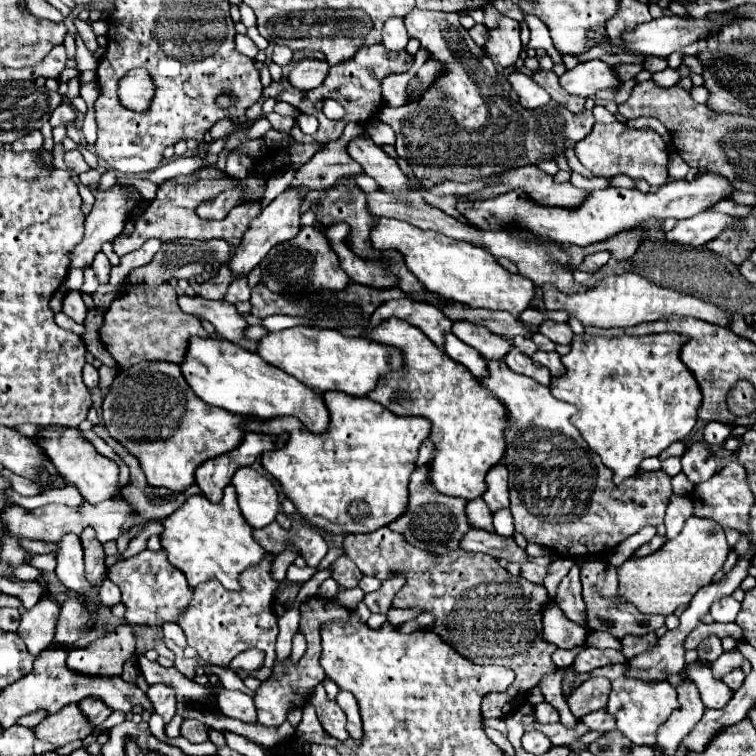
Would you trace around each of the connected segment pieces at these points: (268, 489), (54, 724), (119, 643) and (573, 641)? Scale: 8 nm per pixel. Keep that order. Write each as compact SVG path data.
M243 467L235 471L231 483L237 489L241 513L251 527L259 529L275 521L279 501L277 491L267 477L257 473L253 467Z
M71 703L63 707L59 713L49 715L39 727L35 727L35 739L53 743L57 747L67 745L77 739L85 739L87 735L93 733L97 725L91 725L83 713L79 713L79 705Z
M119 625L103 639L93 641L87 649L71 649L67 667L79 673L113 677L121 675L125 661L135 653L135 635L131 625Z
M547 605L543 609L543 639L557 645L559 649L575 649L585 647L587 631L569 621L557 605Z

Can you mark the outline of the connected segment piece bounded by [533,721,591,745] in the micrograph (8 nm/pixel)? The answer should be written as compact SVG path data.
M535 721L533 725L535 725L535 729L539 729L541 733L545 733L545 735L551 739L553 745L573 745L573 743L577 743L585 733L591 731L591 729L587 729L585 725L581 725L581 723L577 723L577 725L571 727L571 729L567 729L567 727L561 725L561 723L555 723L555 725L539 725L539 723Z

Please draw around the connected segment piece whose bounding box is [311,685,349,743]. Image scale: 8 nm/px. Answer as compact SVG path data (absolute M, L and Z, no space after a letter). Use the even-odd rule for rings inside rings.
M317 685L313 689L313 693L311 693L311 705L315 707L317 717L319 717L321 725L323 725L323 729L331 737L339 739L341 743L349 739L349 733L345 729L345 721L347 721L345 719L345 713L339 709L339 705L335 701L327 699L327 693L325 693L323 685Z

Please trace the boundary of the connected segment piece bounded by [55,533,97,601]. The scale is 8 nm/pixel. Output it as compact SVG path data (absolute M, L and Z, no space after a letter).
M67 533L57 541L57 577L61 579L61 583L69 589L73 589L75 593L83 595L89 601L95 601L97 595L93 593L93 587L87 583L85 579L85 567L83 567L83 549L81 549L81 541L75 533Z

